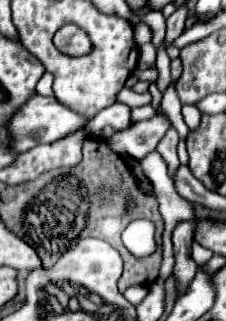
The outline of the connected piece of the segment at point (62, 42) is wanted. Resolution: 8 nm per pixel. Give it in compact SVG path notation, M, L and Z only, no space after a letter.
M66 24L54 34L54 46L66 56L86 56L94 48L88 34L74 24Z

